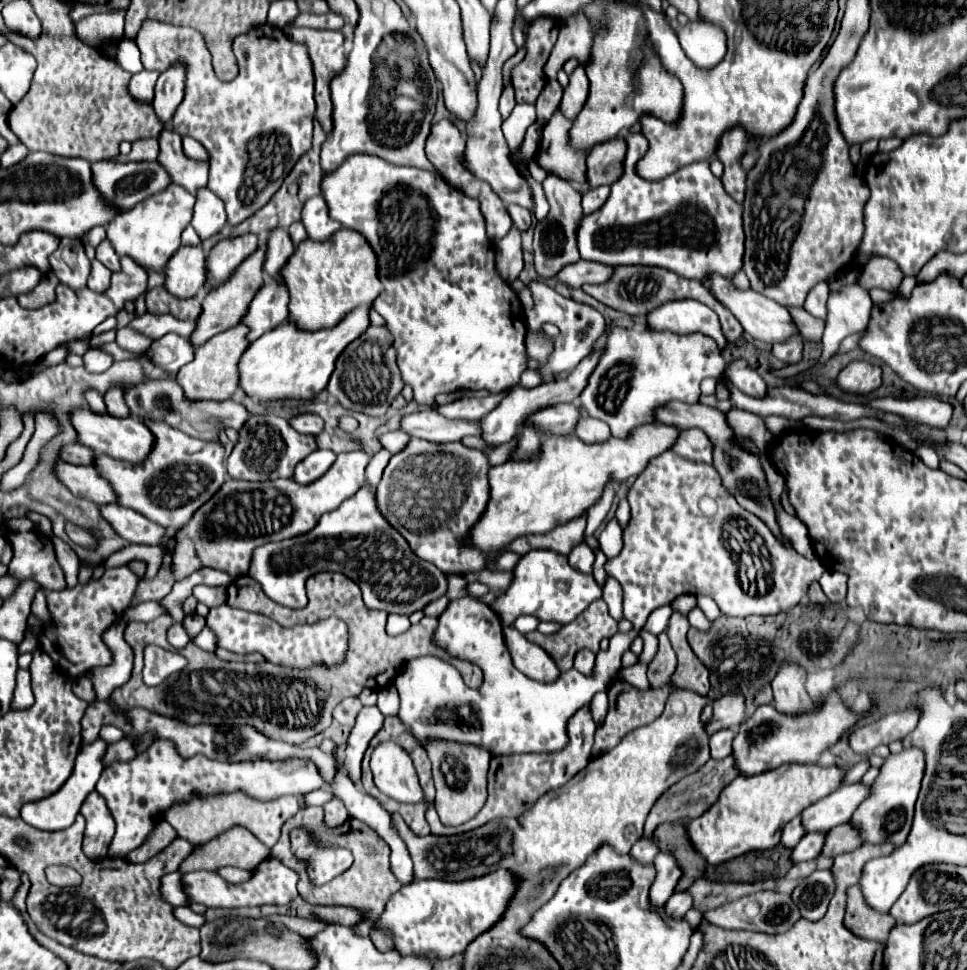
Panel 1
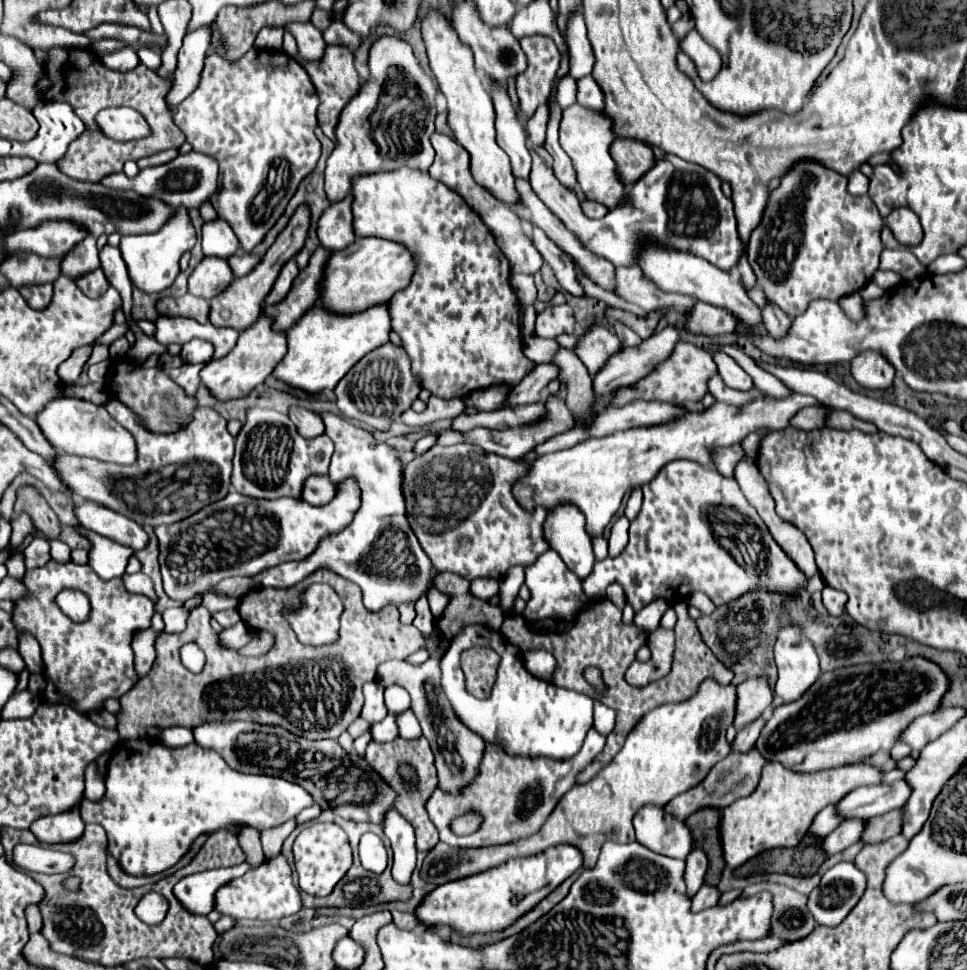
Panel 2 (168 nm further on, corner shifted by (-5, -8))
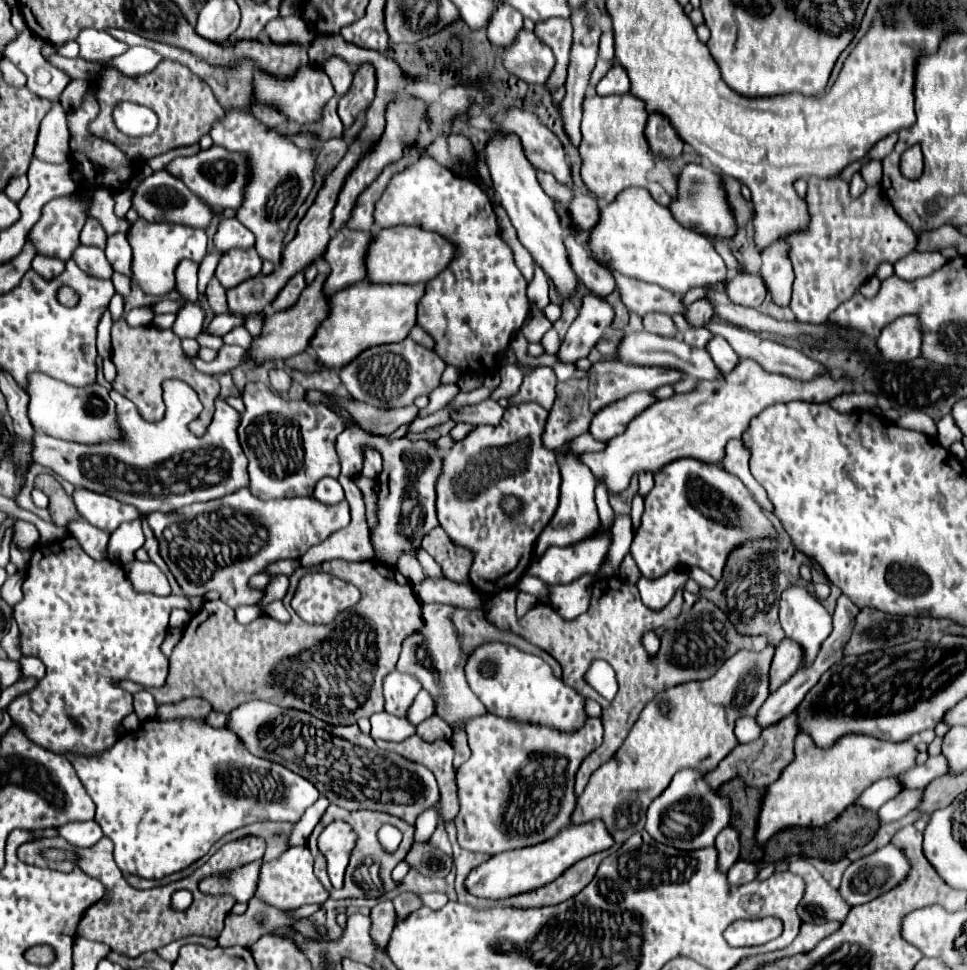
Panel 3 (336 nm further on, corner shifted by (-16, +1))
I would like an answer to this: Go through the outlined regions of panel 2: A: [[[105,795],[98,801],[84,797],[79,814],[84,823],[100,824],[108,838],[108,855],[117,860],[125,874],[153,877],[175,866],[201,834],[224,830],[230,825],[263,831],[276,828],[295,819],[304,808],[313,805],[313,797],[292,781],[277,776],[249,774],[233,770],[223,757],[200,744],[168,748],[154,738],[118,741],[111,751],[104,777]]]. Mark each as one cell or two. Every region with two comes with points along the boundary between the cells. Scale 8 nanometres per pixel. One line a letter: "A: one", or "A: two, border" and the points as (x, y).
A: one

